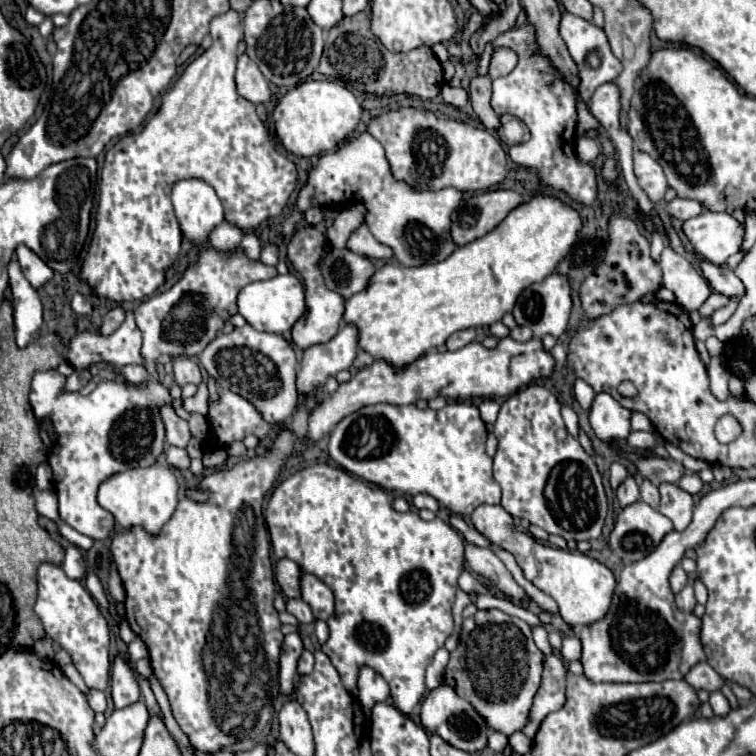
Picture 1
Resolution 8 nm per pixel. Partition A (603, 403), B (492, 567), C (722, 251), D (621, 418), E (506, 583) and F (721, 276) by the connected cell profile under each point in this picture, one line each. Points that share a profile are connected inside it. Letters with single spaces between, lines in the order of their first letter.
A D
B E
C
F

